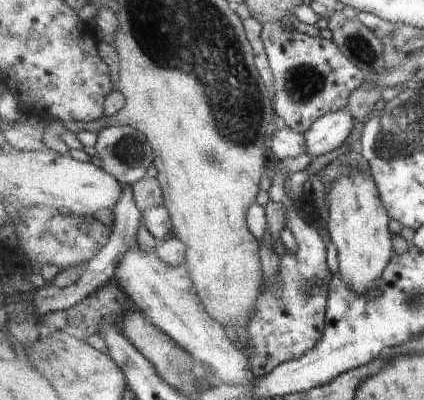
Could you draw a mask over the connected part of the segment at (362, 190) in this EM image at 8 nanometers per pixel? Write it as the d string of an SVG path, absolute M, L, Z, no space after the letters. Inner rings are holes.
M355 170L351 174L342 176L334 188L329 191L331 221L328 230L333 243L339 251L340 273L344 280L360 295L366 295L370 290L378 287L378 282L383 279L388 265L395 257L393 234L390 233L391 215L383 201L378 183L373 174Z

